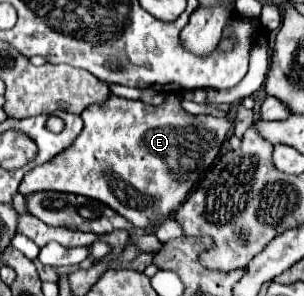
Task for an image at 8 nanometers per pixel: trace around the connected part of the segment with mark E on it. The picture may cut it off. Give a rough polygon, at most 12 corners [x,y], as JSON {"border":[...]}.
{"border":[[110,95],[20,193],[146,229],[210,169],[228,117]]}

